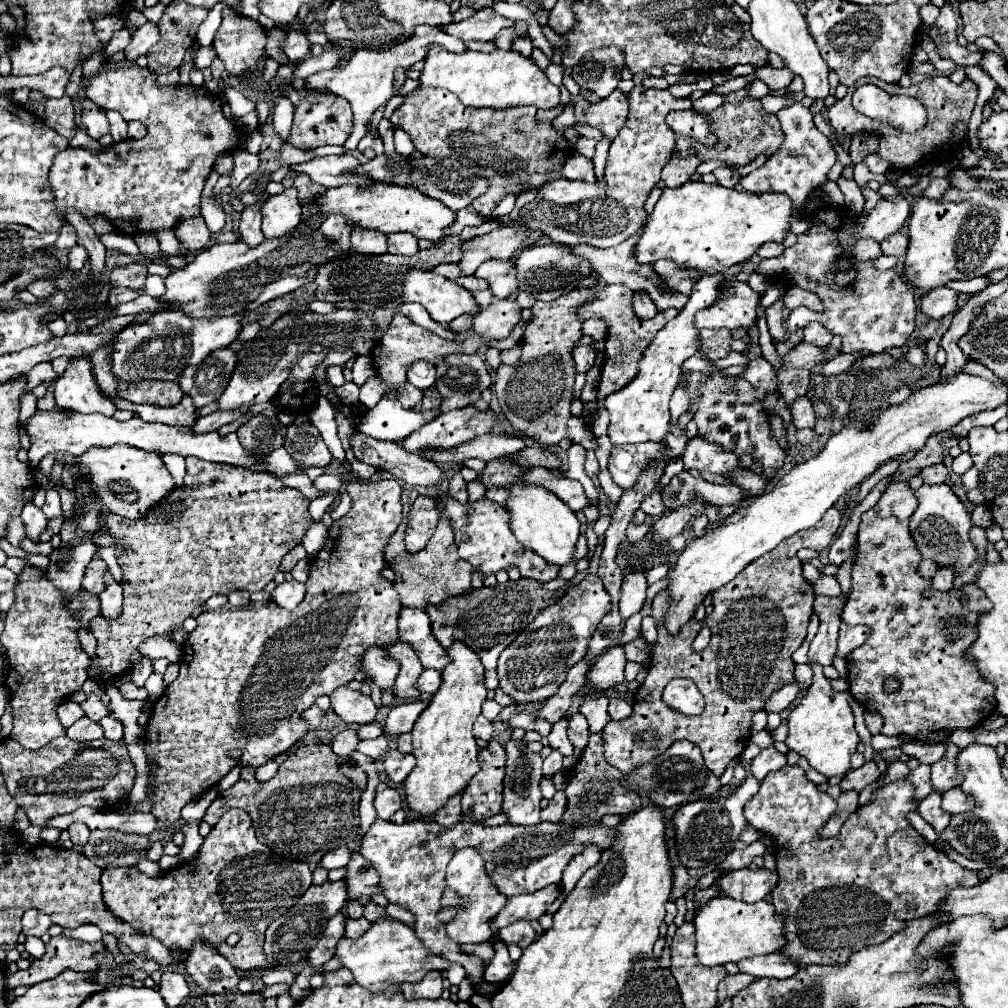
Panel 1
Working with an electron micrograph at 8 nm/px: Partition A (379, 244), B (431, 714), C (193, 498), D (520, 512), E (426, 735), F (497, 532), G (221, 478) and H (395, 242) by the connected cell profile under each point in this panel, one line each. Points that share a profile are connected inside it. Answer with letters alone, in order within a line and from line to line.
A
B E
C G
D
F
H

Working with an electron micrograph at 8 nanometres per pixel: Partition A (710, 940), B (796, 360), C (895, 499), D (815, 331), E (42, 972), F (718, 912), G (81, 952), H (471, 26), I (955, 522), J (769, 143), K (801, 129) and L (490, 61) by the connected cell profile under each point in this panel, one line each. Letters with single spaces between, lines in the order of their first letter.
A F
B
C
D
E G
H
I
J
K
L

